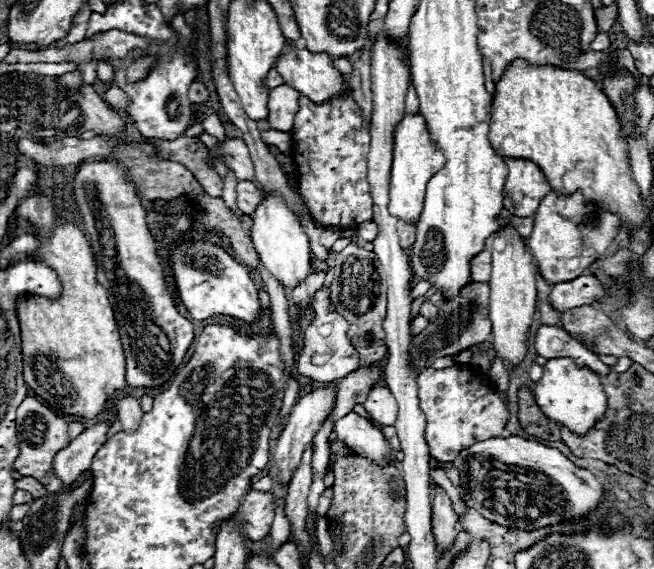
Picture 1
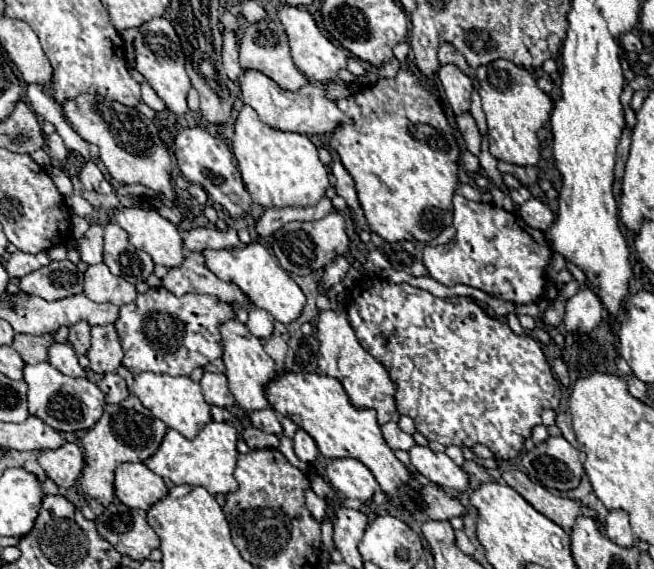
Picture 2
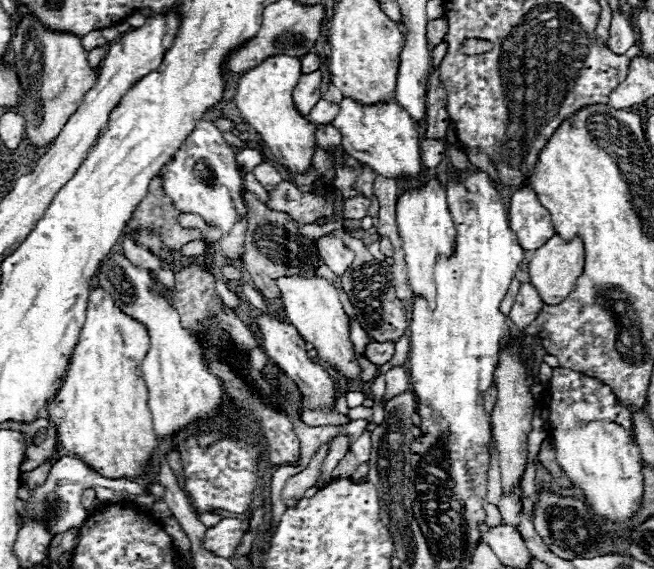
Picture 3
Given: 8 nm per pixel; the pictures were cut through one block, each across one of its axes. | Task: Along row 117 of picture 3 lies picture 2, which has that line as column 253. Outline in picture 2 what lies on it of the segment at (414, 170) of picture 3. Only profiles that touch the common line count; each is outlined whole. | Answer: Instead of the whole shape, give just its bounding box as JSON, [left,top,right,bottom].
[218,318,276,412]

